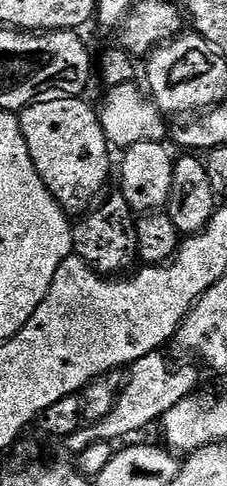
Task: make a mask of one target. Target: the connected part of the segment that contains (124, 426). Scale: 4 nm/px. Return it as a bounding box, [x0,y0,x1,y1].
[63,352,198,456]

